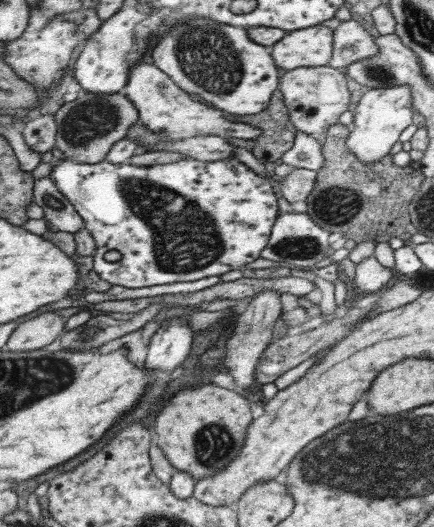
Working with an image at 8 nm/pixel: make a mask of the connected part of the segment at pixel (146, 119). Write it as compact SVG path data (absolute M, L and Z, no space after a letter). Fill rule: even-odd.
M144 62L133 64L129 70L126 84L120 90L126 100L130 100L138 113L138 121L150 132L163 133L167 140L186 140L193 136L206 136L207 134L228 138L240 138L240 140L252 140L259 136L261 130L251 124L231 121L226 118L224 111L206 104L199 104L190 99L177 84L174 84L168 76L159 68Z

